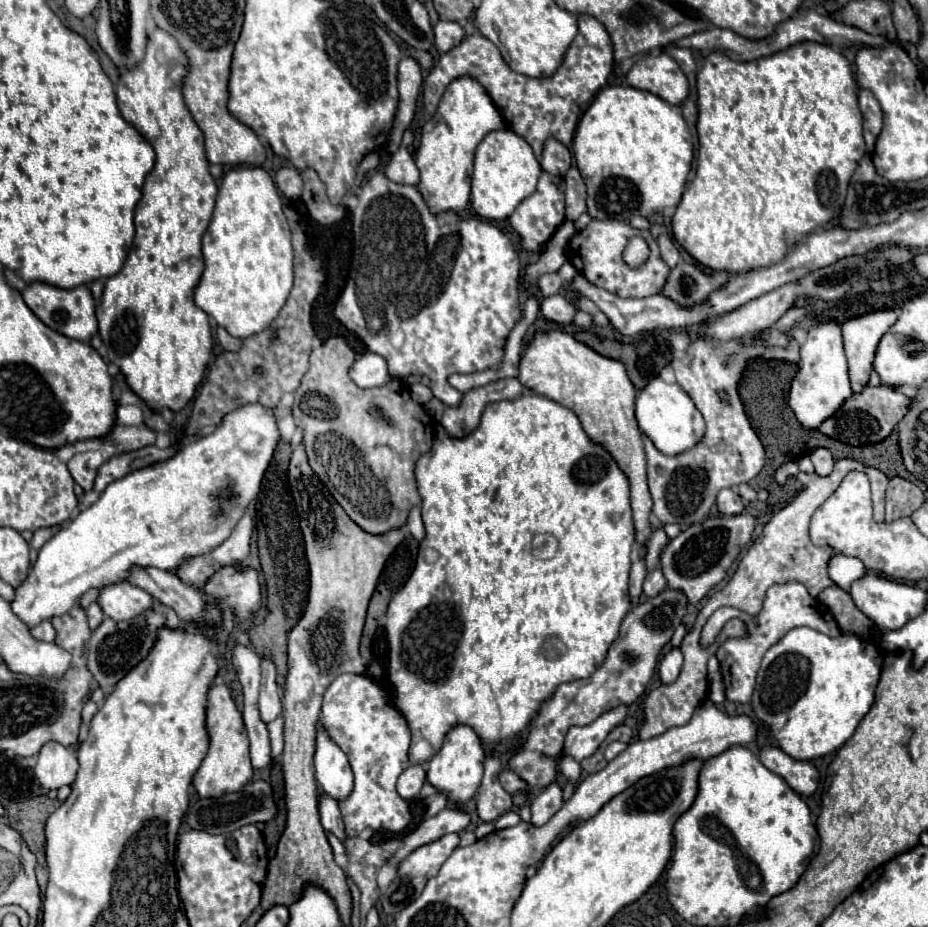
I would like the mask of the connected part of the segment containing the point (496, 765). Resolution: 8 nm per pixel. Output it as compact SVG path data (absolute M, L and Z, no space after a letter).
M486 757L484 761L484 779L478 789L478 815L482 821L496 821L502 813L512 807L512 795L506 793L498 781L502 763L498 757Z

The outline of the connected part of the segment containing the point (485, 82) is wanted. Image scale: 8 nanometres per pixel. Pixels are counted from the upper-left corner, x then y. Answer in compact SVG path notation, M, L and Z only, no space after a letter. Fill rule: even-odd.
M578 15L578 35L570 43L570 47L564 53L562 65L556 69L550 77L526 77L516 71L512 71L498 47L488 41L482 35L470 35L464 37L460 45L440 55L438 63L430 71L430 75L424 79L422 95L424 95L424 107L428 113L436 113L438 103L446 87L458 79L458 77L472 77L476 79L492 97L496 109L500 111L504 123L508 129L524 137L530 147L534 149L534 155L540 159L542 145L554 137L556 141L562 141L564 145L572 143L574 129L578 125L580 107L594 99L598 89L602 89L608 81L608 75L612 73L614 65L614 45L604 29L604 25L590 17L590 15Z

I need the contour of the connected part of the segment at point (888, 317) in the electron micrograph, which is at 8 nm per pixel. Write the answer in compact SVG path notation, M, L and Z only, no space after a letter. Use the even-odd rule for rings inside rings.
M882 309L860 317L852 317L842 323L852 391L862 391L864 385L868 383L878 341L894 325L894 321L896 321L896 311Z

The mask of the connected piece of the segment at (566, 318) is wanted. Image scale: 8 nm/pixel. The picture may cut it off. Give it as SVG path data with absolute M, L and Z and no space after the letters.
M552 295L542 301L542 315L556 323L570 323L576 315L576 307L568 303L562 295Z

